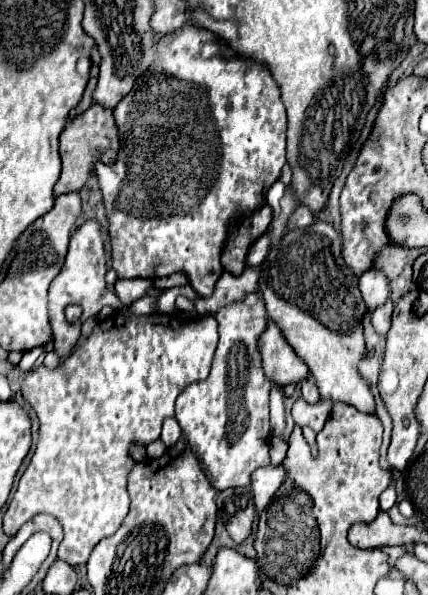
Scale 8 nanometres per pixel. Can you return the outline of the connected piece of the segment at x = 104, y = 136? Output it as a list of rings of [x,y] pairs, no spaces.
[[[93,104],[89,110],[85,110],[83,114],[75,116],[71,122],[67,122],[63,134],[61,134],[61,160],[63,160],[63,168],[61,168],[61,178],[57,180],[53,194],[61,196],[67,192],[79,192],[95,162],[103,160],[103,162],[113,162],[113,158],[119,152],[119,132],[113,120],[113,112],[107,108],[101,108],[99,104]]]

